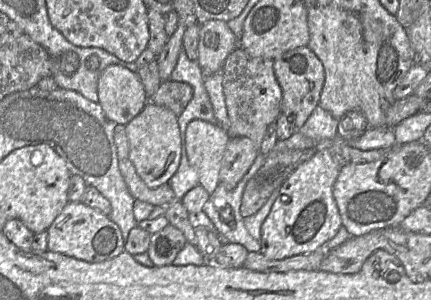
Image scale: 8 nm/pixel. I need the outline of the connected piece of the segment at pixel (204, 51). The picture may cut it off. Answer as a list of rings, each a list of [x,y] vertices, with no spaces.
[[[211,20],[201,25],[198,42],[198,59],[205,75],[221,72],[227,57],[239,47],[237,36],[227,22]]]

